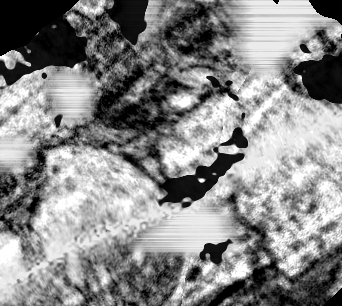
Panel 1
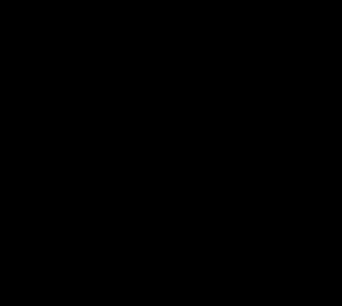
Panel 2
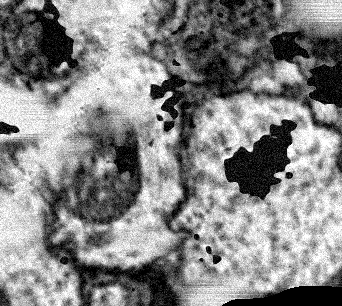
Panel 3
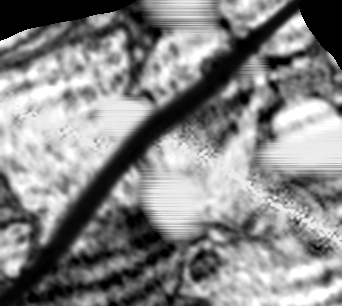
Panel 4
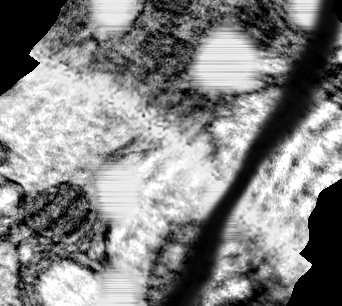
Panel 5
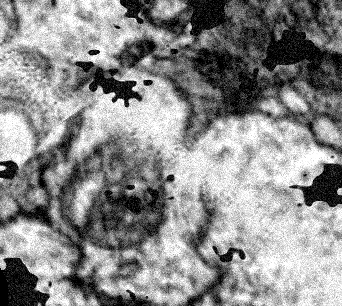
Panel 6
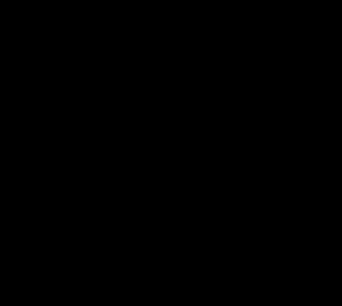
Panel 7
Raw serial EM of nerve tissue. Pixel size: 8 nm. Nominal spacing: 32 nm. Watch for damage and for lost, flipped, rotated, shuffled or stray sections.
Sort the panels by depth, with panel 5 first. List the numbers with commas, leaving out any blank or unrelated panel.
5, 1, 6, 3, 4

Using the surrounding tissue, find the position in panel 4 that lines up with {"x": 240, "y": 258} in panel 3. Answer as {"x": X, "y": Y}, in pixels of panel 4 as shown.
{"x": 71, "y": 77}

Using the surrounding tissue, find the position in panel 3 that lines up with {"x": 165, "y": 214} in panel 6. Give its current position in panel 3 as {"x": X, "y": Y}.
{"x": 140, "y": 197}

